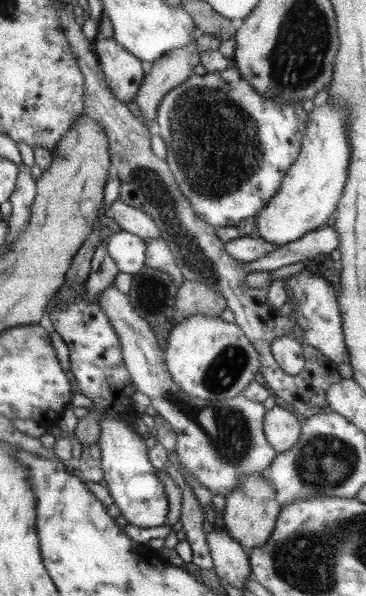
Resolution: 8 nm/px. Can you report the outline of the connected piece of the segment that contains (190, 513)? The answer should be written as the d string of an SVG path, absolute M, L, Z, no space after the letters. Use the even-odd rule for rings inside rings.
M168 461L165 464L169 476L175 485L181 490L181 509L178 521L181 522L185 533L184 540L189 543L192 559L191 563L203 570L213 571L212 558L206 543L206 534L203 533L204 513L197 502L191 487L184 481L183 476Z

